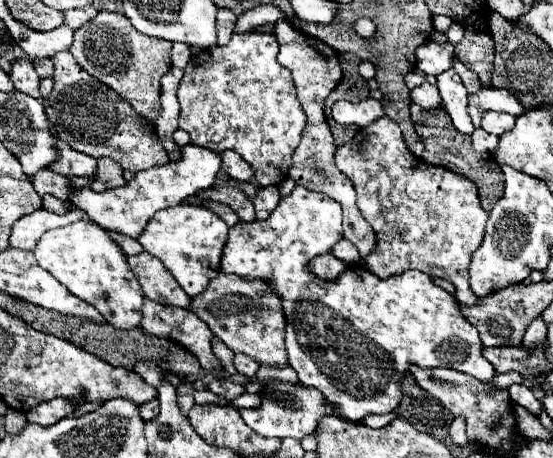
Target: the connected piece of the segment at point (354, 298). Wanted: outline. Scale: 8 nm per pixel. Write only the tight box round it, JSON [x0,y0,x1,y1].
[220,186,494,440]

